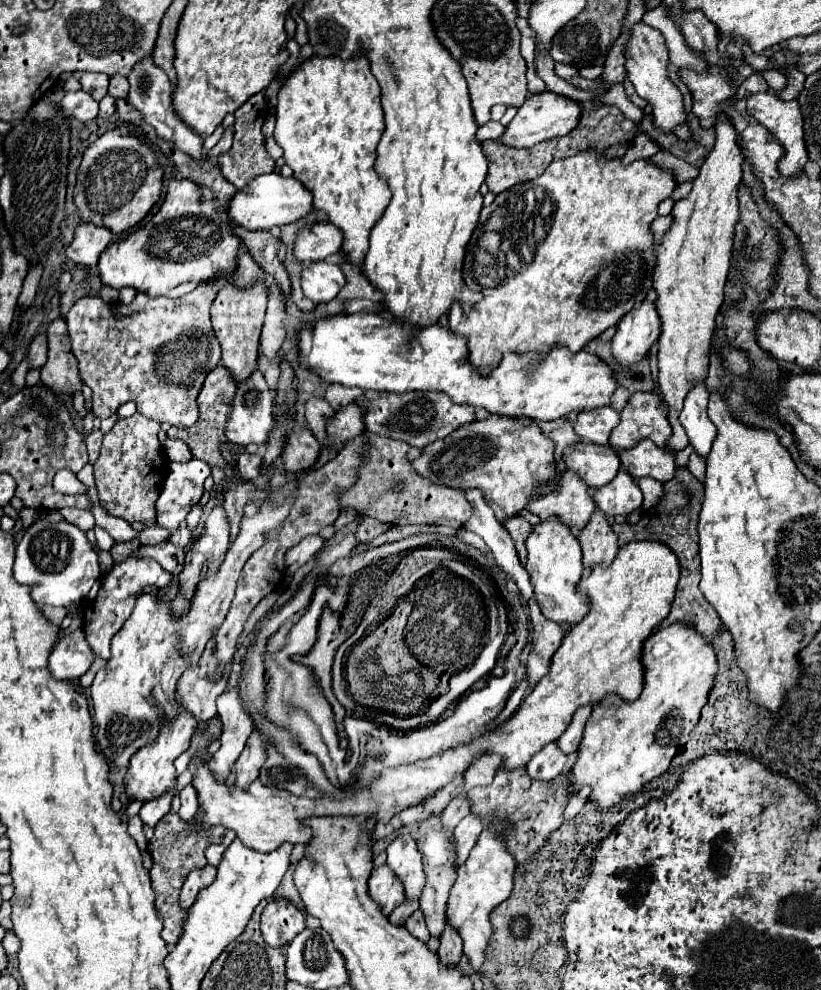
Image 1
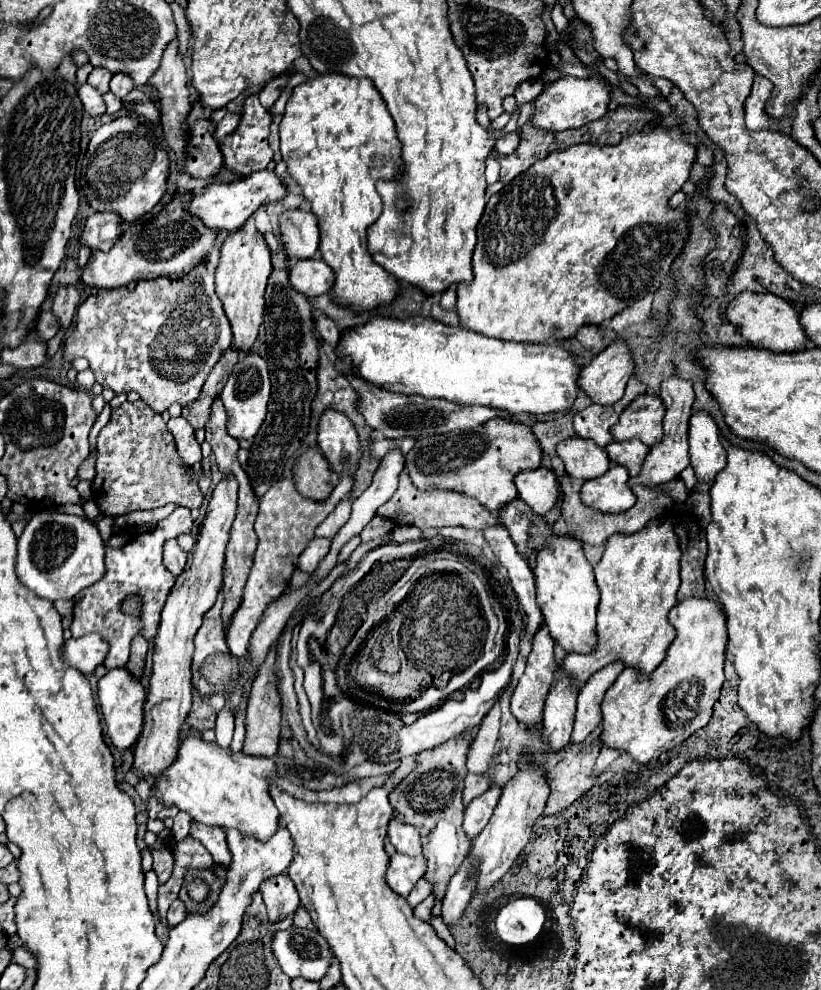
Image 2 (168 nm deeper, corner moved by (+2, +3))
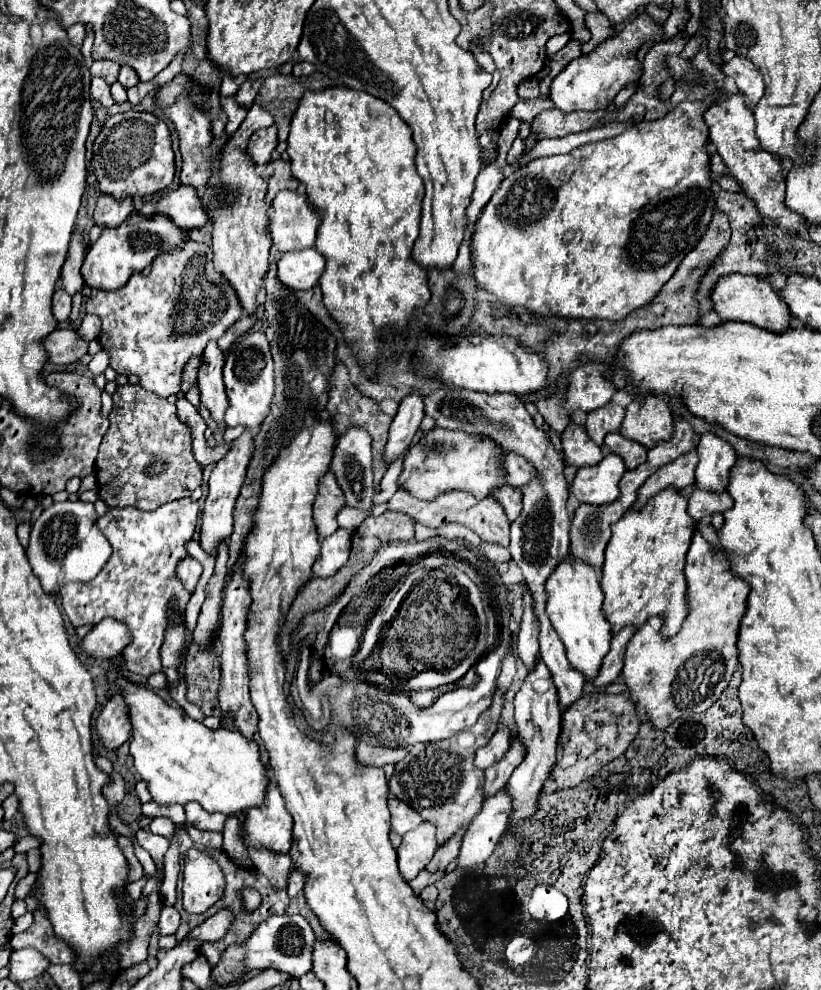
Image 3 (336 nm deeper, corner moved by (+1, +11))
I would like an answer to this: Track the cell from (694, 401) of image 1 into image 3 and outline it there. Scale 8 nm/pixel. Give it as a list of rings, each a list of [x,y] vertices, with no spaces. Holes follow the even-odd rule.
[[[702,434],[698,444],[698,468],[696,468],[696,488],[706,492],[724,492],[730,482],[730,470],[736,464],[736,452],[716,434]]]

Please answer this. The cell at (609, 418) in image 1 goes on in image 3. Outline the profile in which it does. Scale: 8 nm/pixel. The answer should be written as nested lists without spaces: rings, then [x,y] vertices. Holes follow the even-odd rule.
[[[608,402],[606,406],[602,408],[596,408],[588,414],[588,420],[586,420],[586,432],[588,436],[598,444],[602,446],[604,444],[604,436],[608,432],[614,432],[614,430],[620,430],[620,424],[622,424],[622,418],[624,418],[624,408],[614,404],[614,402]]]

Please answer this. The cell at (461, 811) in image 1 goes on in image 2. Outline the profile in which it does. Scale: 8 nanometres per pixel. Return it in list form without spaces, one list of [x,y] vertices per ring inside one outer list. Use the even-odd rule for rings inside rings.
[[[467,776],[465,778],[465,788],[463,788],[463,804],[467,806],[473,798],[481,796],[487,788],[491,786],[491,780],[487,780],[485,776]]]

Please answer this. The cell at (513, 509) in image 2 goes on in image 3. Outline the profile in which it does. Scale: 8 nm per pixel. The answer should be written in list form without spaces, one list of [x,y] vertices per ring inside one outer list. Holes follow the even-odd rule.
[[[504,484],[504,486],[496,488],[496,490],[492,492],[492,496],[504,506],[508,520],[516,520],[516,516],[520,514],[520,508],[522,508],[522,504],[520,504],[520,500],[522,500],[520,488]]]

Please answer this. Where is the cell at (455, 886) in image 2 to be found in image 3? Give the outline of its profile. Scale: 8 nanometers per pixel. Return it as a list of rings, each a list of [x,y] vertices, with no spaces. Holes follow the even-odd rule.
[[[508,788],[498,790],[494,796],[488,796],[482,804],[482,810],[470,822],[460,856],[458,866],[482,864],[494,852],[496,842],[508,828],[508,818],[512,814],[512,798],[508,796]]]

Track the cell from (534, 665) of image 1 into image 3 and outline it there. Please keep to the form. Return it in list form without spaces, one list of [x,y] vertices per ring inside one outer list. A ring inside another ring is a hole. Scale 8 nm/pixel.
[[[538,662],[534,672],[530,672],[526,676],[520,692],[516,694],[514,708],[516,708],[518,734],[524,740],[526,756],[524,756],[524,762],[514,770],[514,774],[510,776],[510,780],[506,784],[506,788],[510,790],[510,796],[512,796],[512,806],[514,806],[512,816],[510,816],[510,826],[516,826],[516,820],[524,820],[524,816],[532,814],[532,808],[536,808],[538,794],[540,794],[544,782],[548,780],[552,766],[556,764],[556,744],[558,744],[558,736],[560,736],[562,712],[560,712],[556,688],[552,684],[552,676],[550,676],[548,668],[544,668],[542,662]],[[542,680],[548,682],[548,688],[536,690],[536,684]]]

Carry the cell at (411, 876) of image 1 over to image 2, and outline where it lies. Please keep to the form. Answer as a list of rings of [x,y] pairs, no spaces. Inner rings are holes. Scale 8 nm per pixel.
[[[395,816],[389,822],[389,840],[399,854],[407,854],[407,856],[421,854],[421,840],[417,828],[405,824],[401,816]]]

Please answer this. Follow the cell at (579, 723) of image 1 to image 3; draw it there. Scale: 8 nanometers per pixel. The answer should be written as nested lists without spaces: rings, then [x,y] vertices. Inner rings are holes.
[[[626,626],[626,628],[622,628],[618,634],[614,634],[612,644],[610,644],[610,652],[608,652],[606,658],[604,658],[604,664],[602,664],[602,668],[600,668],[600,674],[598,674],[594,680],[590,680],[594,686],[606,688],[608,684],[612,684],[612,682],[620,676],[624,652],[626,652],[626,644],[628,644],[628,640],[630,640],[630,636],[632,636],[634,632],[636,632],[636,628]]]

